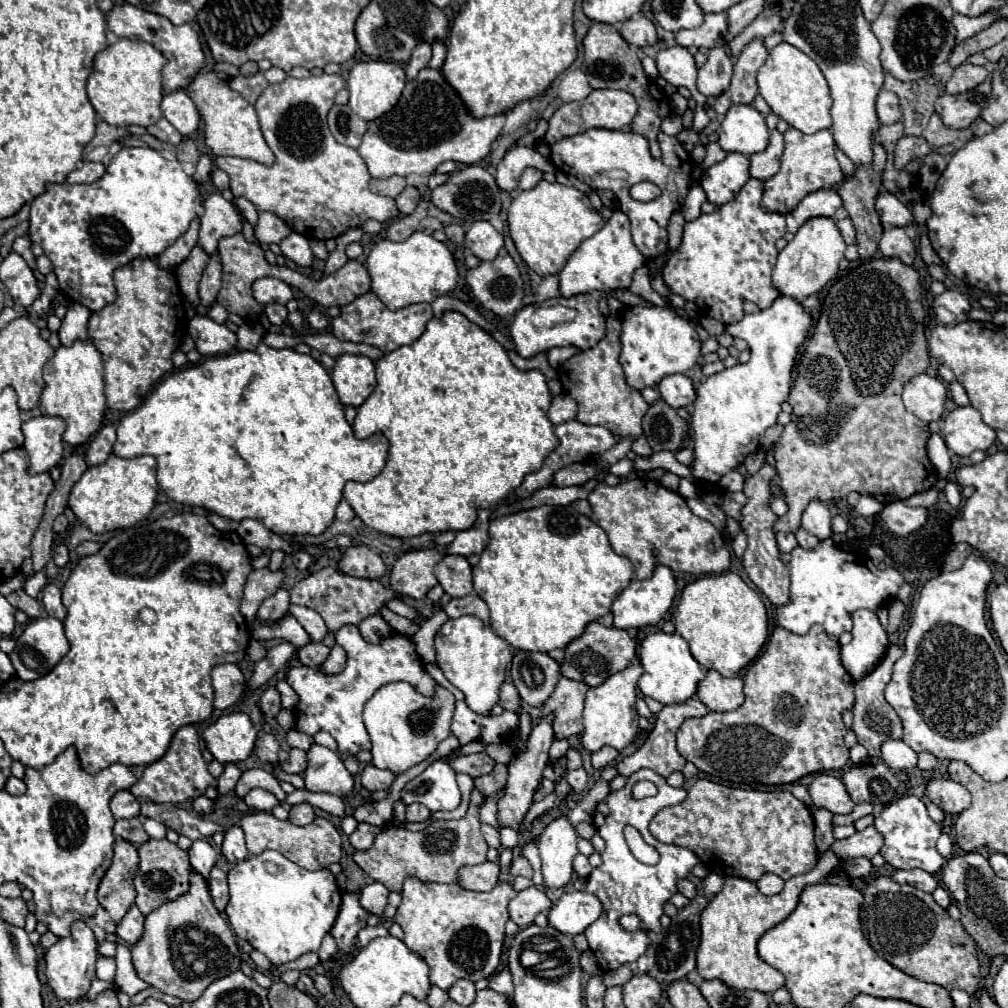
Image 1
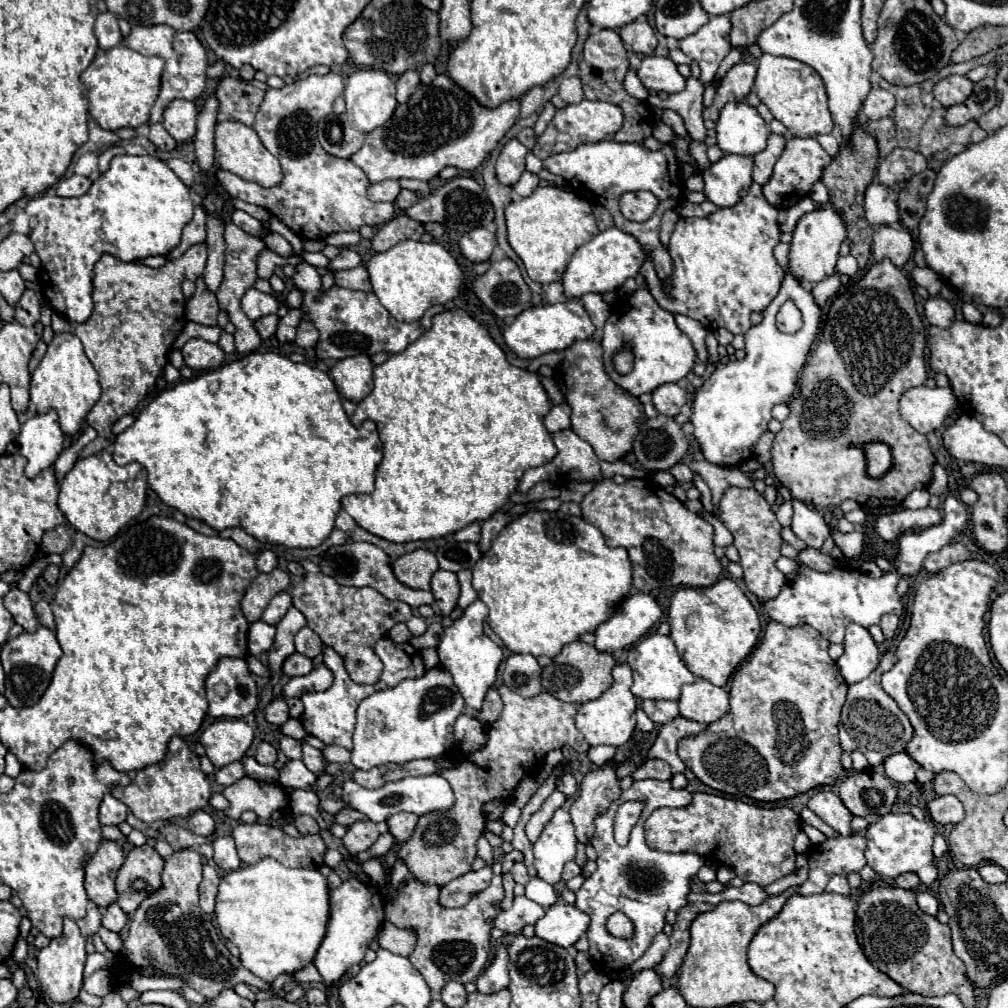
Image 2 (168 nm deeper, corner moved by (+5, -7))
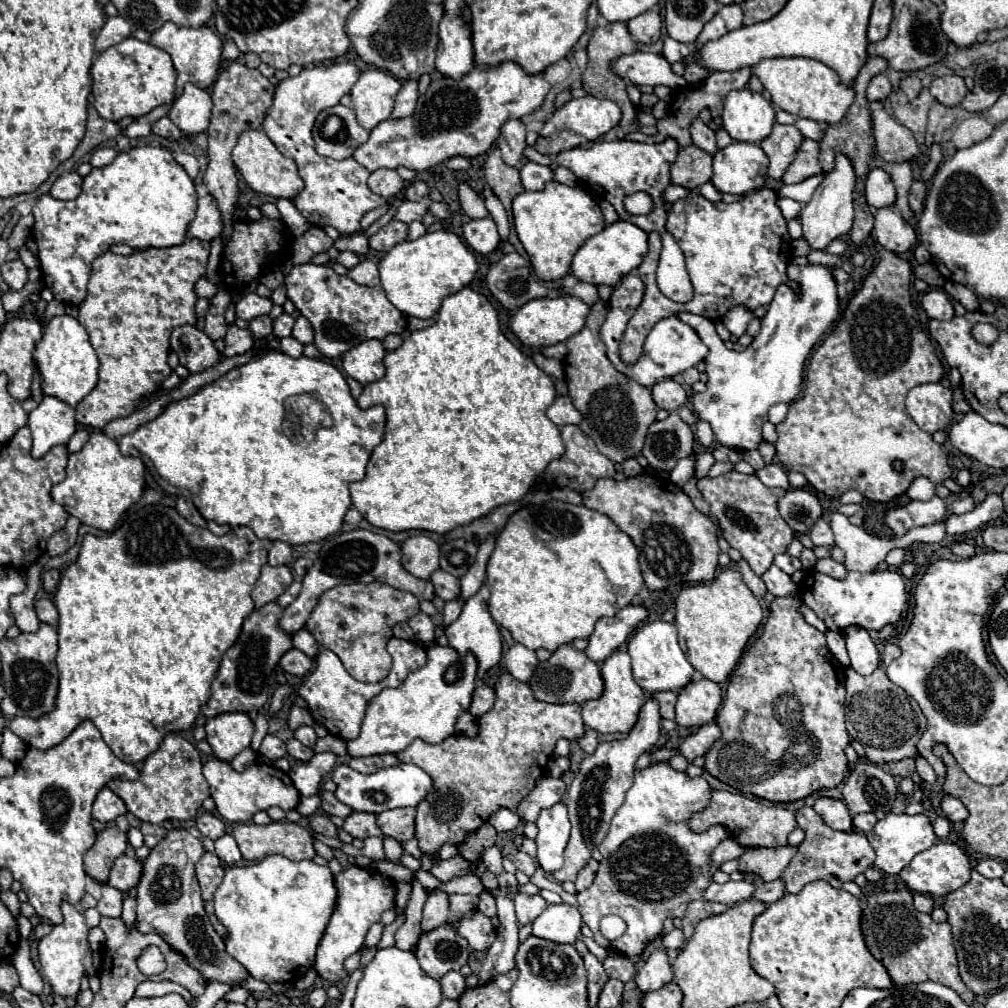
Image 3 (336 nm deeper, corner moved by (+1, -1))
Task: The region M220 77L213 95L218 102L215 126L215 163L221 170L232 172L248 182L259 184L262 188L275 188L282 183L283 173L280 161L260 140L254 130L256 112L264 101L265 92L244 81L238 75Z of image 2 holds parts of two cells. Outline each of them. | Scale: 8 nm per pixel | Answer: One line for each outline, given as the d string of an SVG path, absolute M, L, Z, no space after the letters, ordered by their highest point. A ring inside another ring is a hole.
M238 75L220 77L213 95L218 102L216 121L233 120L246 126L255 124L256 112L264 101L265 92Z
M228 120L217 122L215 126L215 163L221 170L232 172L248 182L259 184L262 188L275 188L282 183L283 173L280 161L260 140L254 127Z

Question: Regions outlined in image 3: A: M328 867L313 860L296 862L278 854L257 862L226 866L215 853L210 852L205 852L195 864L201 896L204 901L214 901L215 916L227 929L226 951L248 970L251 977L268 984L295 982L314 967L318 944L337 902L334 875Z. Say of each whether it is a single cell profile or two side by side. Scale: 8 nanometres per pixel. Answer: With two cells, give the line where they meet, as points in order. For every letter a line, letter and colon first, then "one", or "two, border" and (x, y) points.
A: two, border (226, 866), (222, 879), (215, 890), (214, 900)

